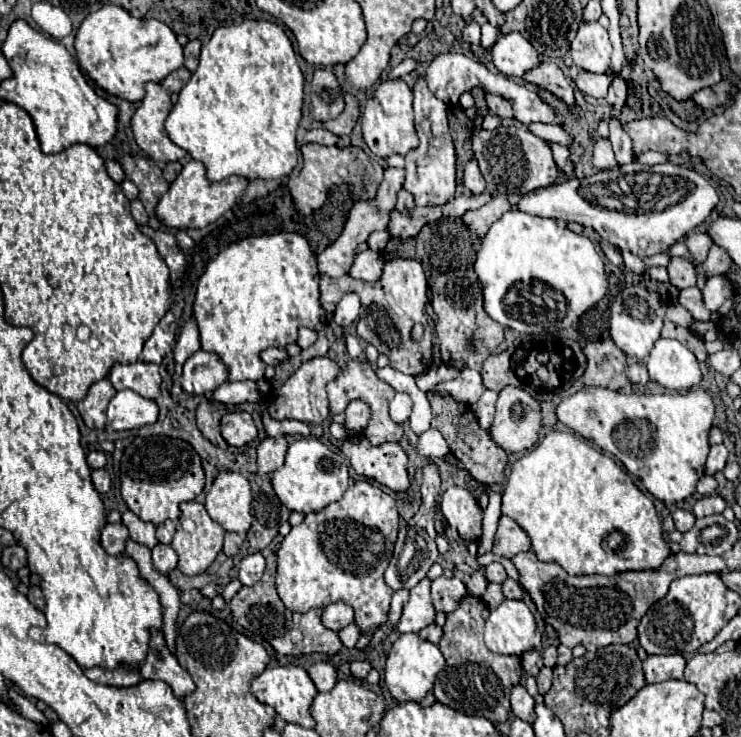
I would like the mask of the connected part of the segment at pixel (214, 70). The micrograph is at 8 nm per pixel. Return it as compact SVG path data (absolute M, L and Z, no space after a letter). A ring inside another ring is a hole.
M245 20L237 26L221 26L213 32L211 40L201 48L201 56L199 56L199 68L193 72L191 80L183 86L183 90L179 92L179 100L177 104L173 106L171 114L167 116L165 120L165 130L169 134L169 138L181 146L183 150L187 150L187 154L193 158L193 160L199 160L205 164L207 168L207 178L217 182L217 180L225 180L233 174L237 176L243 176L247 180L257 180L257 178L283 178L287 174L291 174L291 170L297 166L297 158L299 158L299 150L297 150L297 142L295 142L295 134L297 134L297 126L299 126L299 120L301 120L301 106L303 106L303 84L305 84L305 78L303 78L303 72L297 64L297 56L295 56L295 50L293 50L293 44L291 40L287 38L285 30L277 24L277 22L271 22L271 20Z

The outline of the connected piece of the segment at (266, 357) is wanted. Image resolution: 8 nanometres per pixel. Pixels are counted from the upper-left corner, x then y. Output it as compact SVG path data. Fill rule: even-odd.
M271 348L271 350L265 350L265 352L261 354L261 358L263 358L263 362L269 364L269 366L279 366L279 364L283 364L283 362L289 360L289 354L287 354L285 350Z

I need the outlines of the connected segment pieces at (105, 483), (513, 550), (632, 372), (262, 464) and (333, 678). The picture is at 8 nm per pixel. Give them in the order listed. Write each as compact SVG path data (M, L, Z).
M93 470L91 476L93 476L93 484L95 484L97 492L105 494L111 488L111 478L109 478L107 470Z
M501 516L499 528L495 534L493 554L499 558L513 558L519 552L527 552L531 548L531 540L527 534L507 516Z
M635 362L629 366L629 372L627 372L631 384L647 384L649 382L649 374L647 374L647 368L643 362Z
M285 436L265 438L257 446L257 466L259 466L259 472L271 474L271 472L279 470L283 466L283 462L285 462L285 452L287 452Z
M317 662L317 664L309 666L307 672L309 672L309 676L315 682L319 692L333 690L333 686L337 682L337 670L329 662Z

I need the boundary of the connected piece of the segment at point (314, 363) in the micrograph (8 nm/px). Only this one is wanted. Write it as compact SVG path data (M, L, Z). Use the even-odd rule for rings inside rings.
M325 356L305 362L279 390L271 390L267 394L265 404L271 412L271 418L273 420L289 418L289 420L301 420L309 424L321 424L329 416L329 400L327 400L325 386L327 382L335 380L339 372L341 368L331 358L325 358Z

